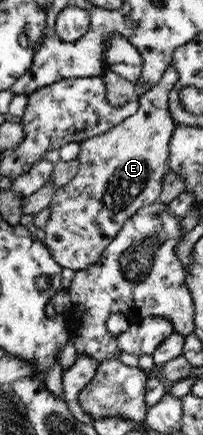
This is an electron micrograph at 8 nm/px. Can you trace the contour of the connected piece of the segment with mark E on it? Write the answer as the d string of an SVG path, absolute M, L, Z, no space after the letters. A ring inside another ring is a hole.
M167 67L151 91L137 97L139 108L134 115L121 120L105 133L79 143L77 173L67 184L54 190L47 207L50 210L49 219L40 231L44 235L43 244L60 268L73 269L74 273L99 262L103 249L117 235L123 222L138 209L158 201L163 177L168 173L168 143L175 126L168 111L168 92L173 88L176 74L173 67Z

